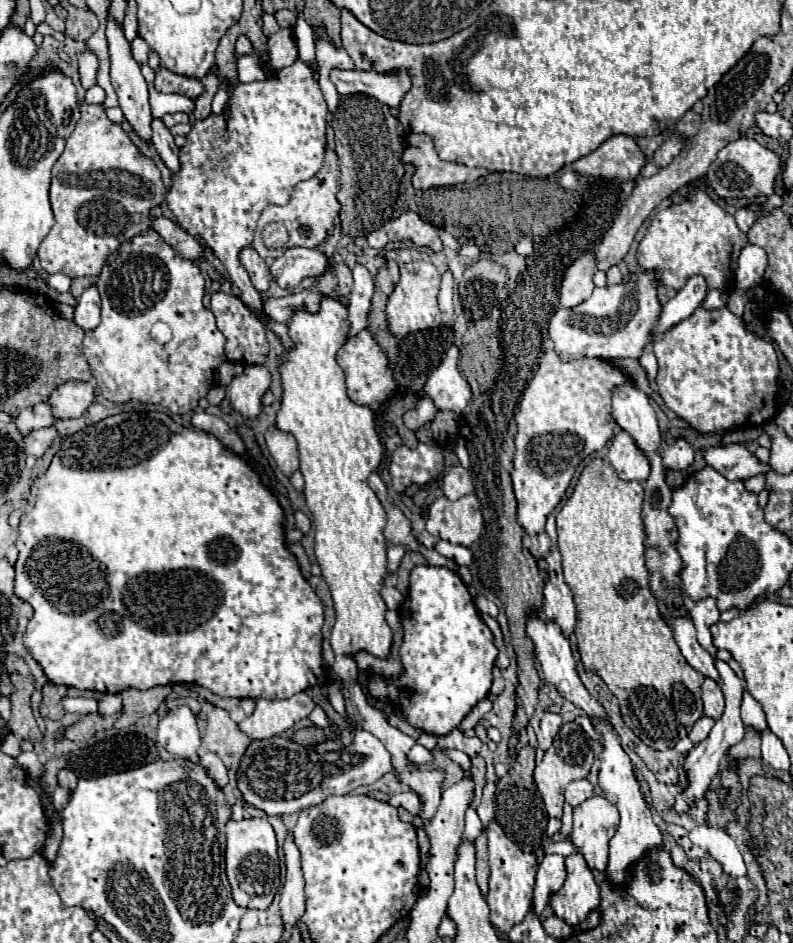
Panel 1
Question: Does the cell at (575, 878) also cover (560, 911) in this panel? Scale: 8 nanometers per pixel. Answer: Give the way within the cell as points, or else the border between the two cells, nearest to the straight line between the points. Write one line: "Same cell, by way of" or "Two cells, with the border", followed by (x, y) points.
Same cell, by way of (565, 900), (559, 902)

